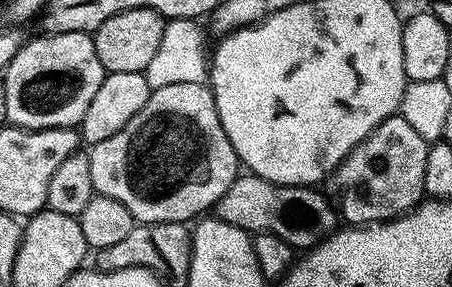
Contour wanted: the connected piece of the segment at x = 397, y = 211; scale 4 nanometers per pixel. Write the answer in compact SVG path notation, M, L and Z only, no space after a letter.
M398 114L388 116L328 177L327 195L342 221L368 226L396 220L413 211L425 196L423 170L427 170L429 144Z

